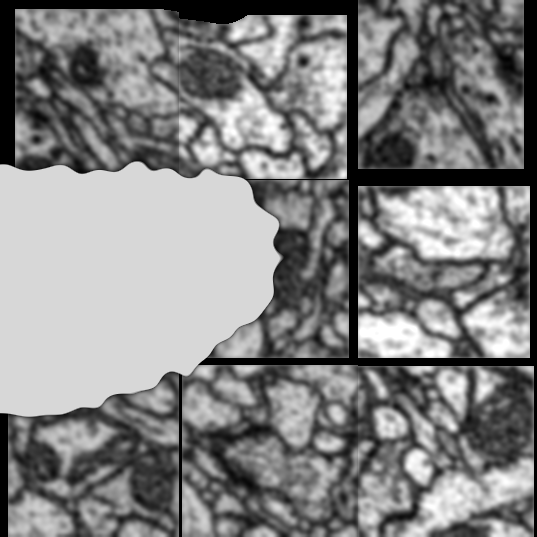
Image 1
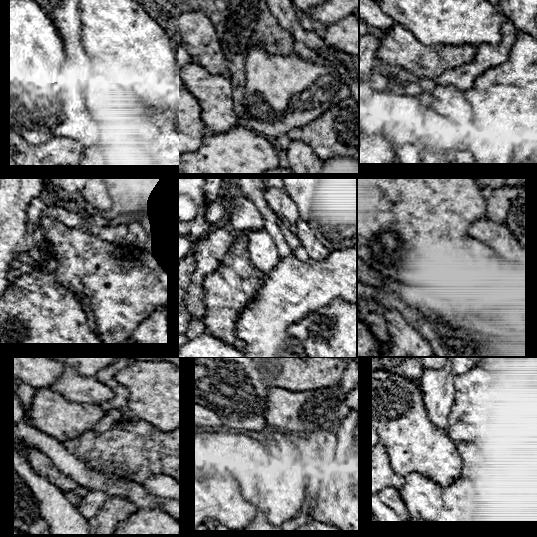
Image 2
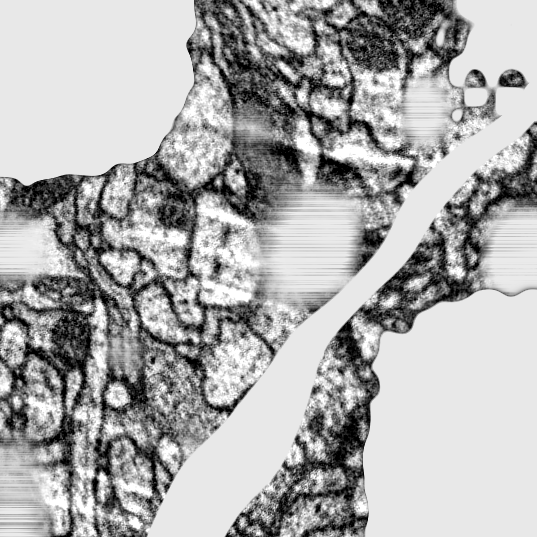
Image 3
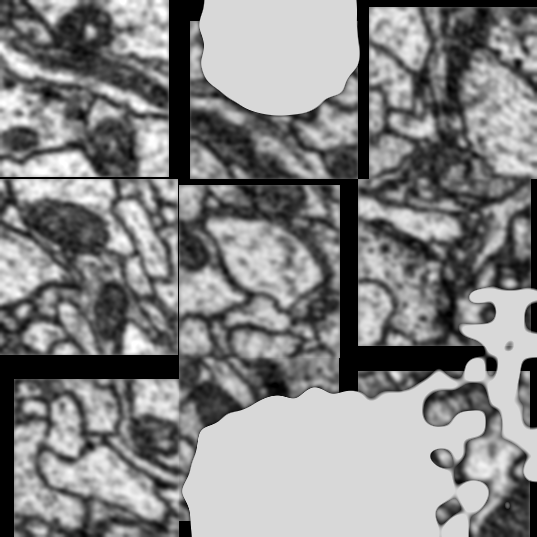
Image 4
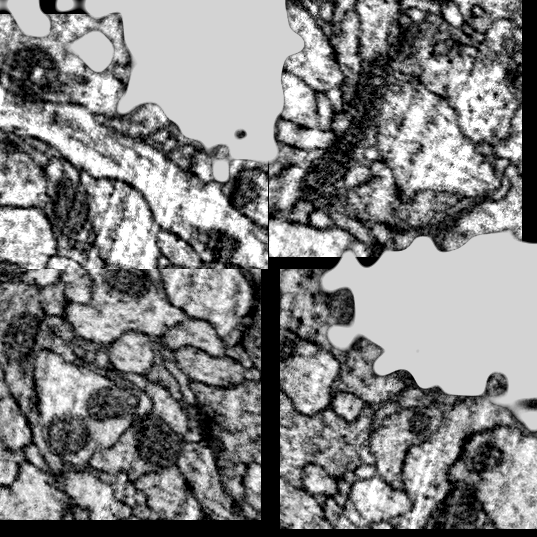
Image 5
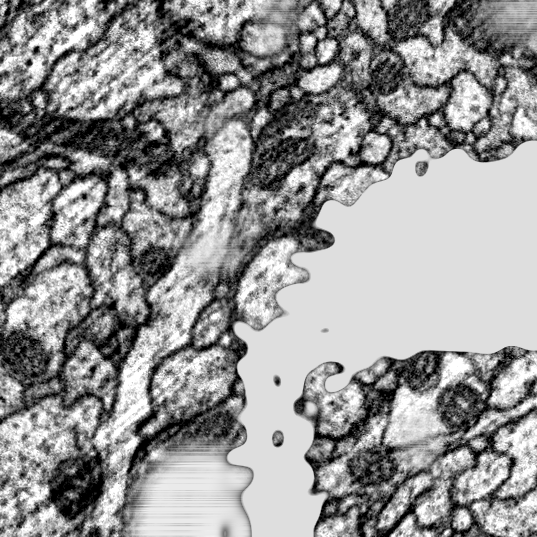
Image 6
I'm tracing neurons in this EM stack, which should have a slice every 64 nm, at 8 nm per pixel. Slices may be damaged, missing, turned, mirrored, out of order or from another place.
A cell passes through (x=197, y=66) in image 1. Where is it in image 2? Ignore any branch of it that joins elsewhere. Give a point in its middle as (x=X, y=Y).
(x=393, y=406)

